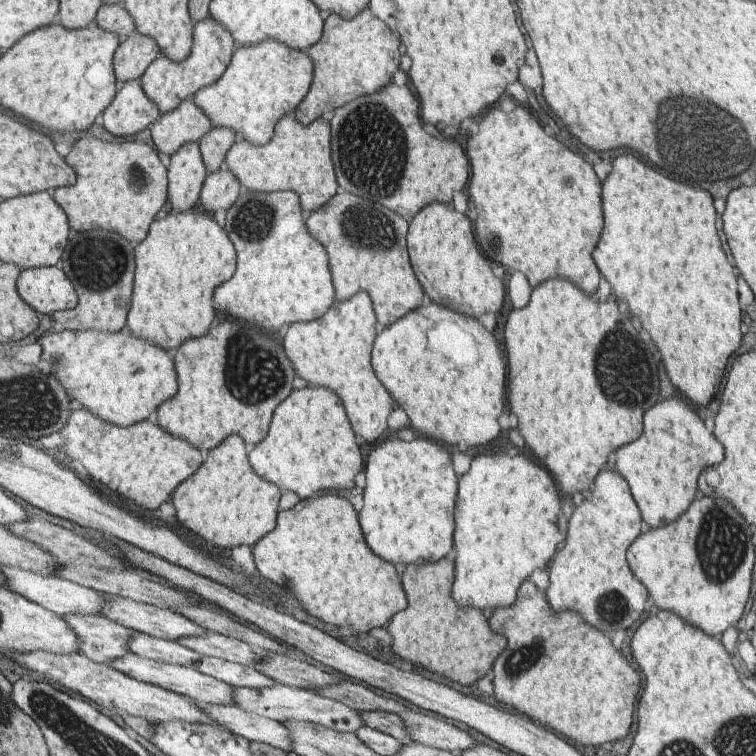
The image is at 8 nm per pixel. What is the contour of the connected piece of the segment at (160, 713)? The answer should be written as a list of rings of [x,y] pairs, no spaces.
[[[80,650],[70,654],[54,654],[49,651],[8,652],[8,657],[11,658],[12,664],[20,664],[22,668],[25,667],[30,672],[42,674],[50,682],[58,682],[66,690],[81,694],[84,698],[97,702],[98,706],[102,706],[106,710],[142,716],[152,724],[161,724],[166,721],[186,721],[219,726],[196,702],[186,696],[133,679],[106,663],[97,663]]]

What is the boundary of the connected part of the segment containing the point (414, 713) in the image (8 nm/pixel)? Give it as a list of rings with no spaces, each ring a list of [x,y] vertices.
[[[406,707],[399,715],[414,743],[456,754],[478,744],[470,734],[456,728],[450,721],[422,714],[416,708]]]

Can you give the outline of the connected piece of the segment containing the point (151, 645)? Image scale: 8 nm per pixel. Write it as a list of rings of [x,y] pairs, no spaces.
[[[134,631],[127,642],[134,654],[171,665],[193,666],[202,656],[196,651],[170,639],[161,639],[149,634]]]

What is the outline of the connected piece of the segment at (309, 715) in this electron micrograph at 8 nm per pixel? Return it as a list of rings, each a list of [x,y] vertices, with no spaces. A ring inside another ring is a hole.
[[[274,683],[274,686],[252,688],[252,687],[232,687],[234,690],[234,704],[242,710],[254,713],[269,719],[285,723],[286,721],[308,721],[321,724],[331,729],[353,733],[363,725],[359,711],[351,709],[344,703],[330,700],[320,696],[308,689],[289,687],[282,683]]]

